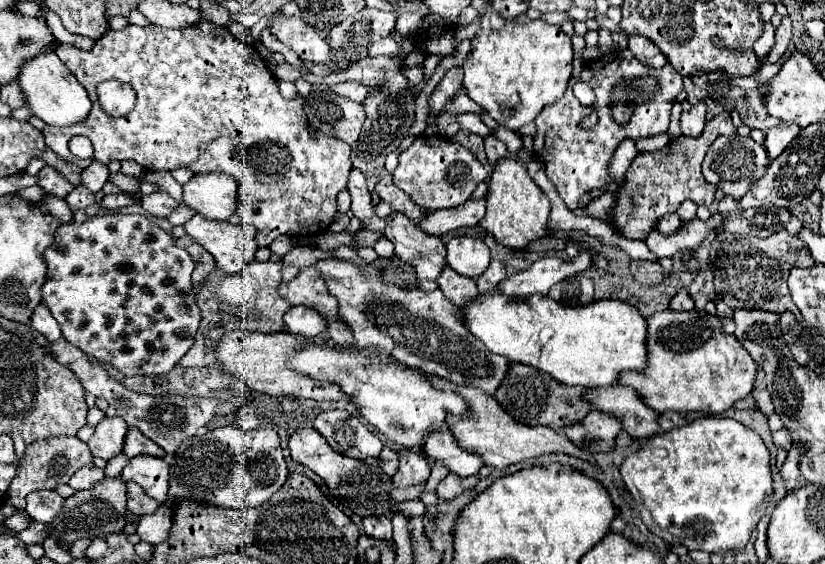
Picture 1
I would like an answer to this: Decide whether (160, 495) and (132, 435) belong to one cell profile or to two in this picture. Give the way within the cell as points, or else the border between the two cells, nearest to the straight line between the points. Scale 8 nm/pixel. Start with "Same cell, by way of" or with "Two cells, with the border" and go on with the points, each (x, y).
Two cells, with the border (129, 459), (140, 455), (156, 456), (157, 458), (167, 459)

